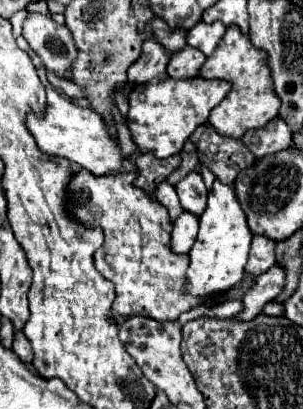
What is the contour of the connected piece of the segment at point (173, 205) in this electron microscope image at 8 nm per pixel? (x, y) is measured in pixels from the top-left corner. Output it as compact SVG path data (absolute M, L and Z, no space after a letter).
M162 181L162 183L158 185L156 193L154 193L154 199L156 199L160 205L164 205L164 207L168 209L170 221L176 221L176 217L182 213L182 205L180 205L180 201L178 201L176 189L174 189L170 183Z

